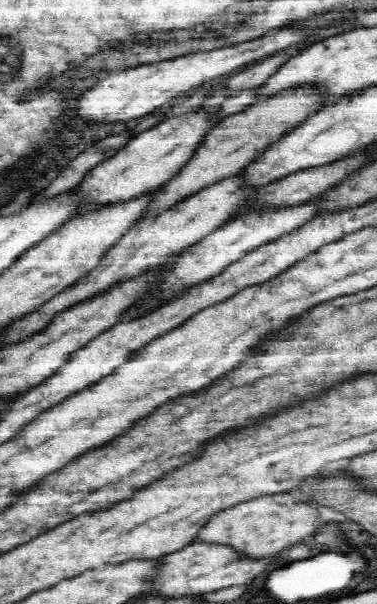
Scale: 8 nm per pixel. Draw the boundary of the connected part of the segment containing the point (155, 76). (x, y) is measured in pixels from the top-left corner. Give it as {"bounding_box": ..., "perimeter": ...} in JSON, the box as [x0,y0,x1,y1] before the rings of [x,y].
{"bounding_box":[75,29,307,123],"perimeter":[[[277,29],[268,31],[259,39],[239,42],[235,45],[223,46],[221,49],[200,51],[196,54],[180,55],[179,58],[166,59],[163,62],[149,63],[149,67],[133,67],[133,71],[117,71],[117,75],[109,75],[101,79],[93,89],[85,91],[83,97],[79,97],[75,113],[85,123],[95,121],[127,121],[142,117],[150,113],[155,107],[161,107],[167,101],[179,101],[181,93],[189,89],[196,89],[205,81],[211,81],[221,75],[231,75],[231,71],[247,65],[251,61],[266,58],[276,51],[281,51],[290,45],[296,45],[299,41],[307,39],[307,29]]]}

